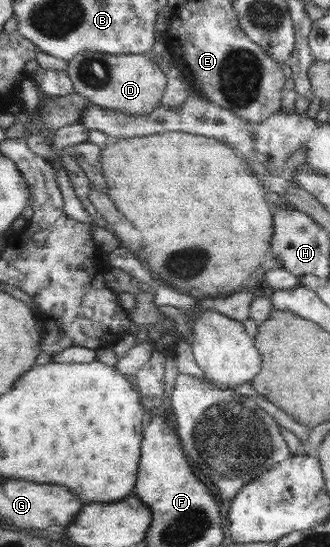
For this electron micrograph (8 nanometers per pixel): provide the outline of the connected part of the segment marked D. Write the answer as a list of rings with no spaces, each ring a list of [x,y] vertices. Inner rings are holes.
[[[85,51],[71,58],[67,74],[74,83],[75,92],[82,94],[94,105],[125,113],[145,116],[156,111],[163,103],[168,88],[167,72],[147,54],[105,54]]]

